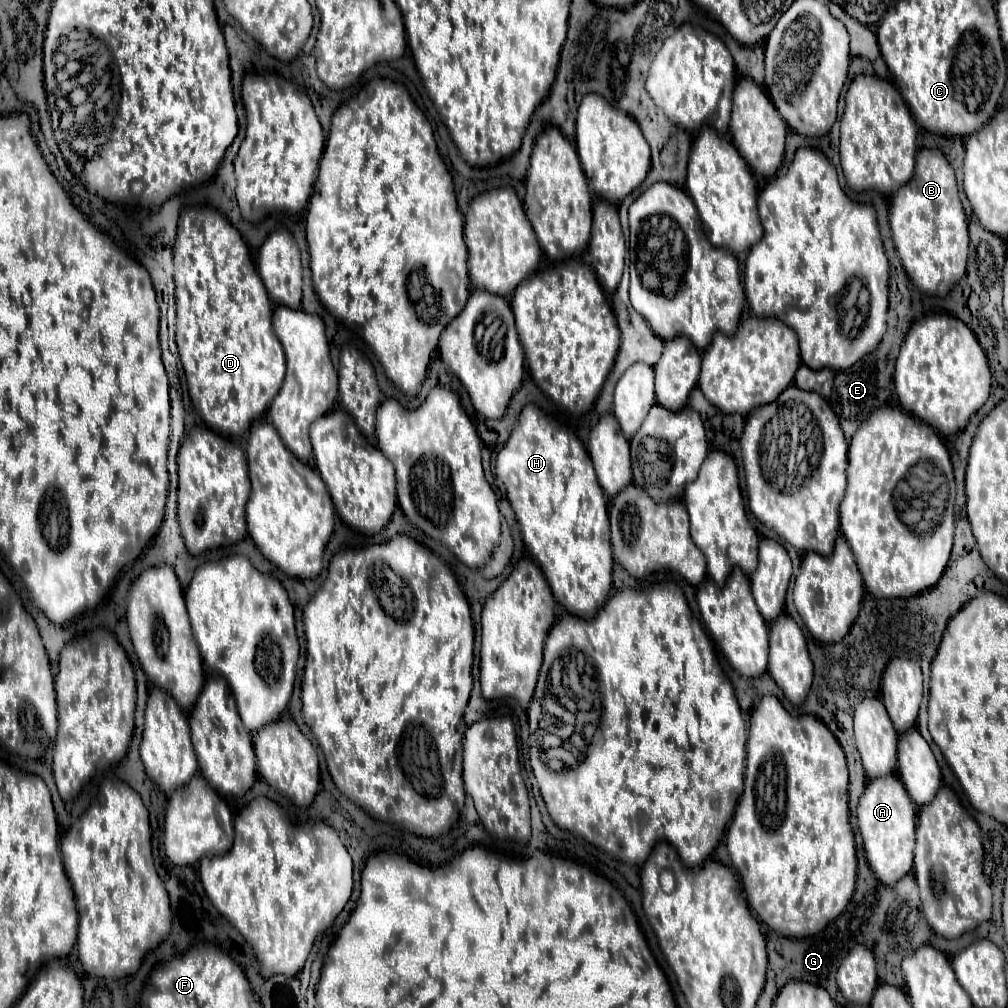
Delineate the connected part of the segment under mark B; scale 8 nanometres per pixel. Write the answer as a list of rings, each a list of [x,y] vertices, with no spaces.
[[[928,148],[920,150],[920,152],[916,154],[916,170],[918,170],[918,172],[914,172],[914,178],[912,178],[906,186],[900,186],[900,188],[896,190],[896,194],[894,194],[894,198],[892,198],[892,204],[890,204],[890,230],[892,230],[892,238],[894,238],[896,252],[898,252],[900,260],[902,260],[902,266],[904,266],[906,274],[908,274],[908,278],[912,280],[912,284],[914,284],[920,292],[924,292],[924,294],[928,294],[928,296],[942,296],[942,298],[944,298],[944,296],[950,294],[950,290],[956,286],[956,282],[966,274],[966,260],[968,260],[968,220],[966,220],[966,214],[964,214],[962,204],[960,204],[960,198],[958,198],[958,188],[956,188],[954,170],[952,170],[952,166],[948,164],[948,160],[944,158],[944,154],[942,154],[940,150],[928,150]]]

